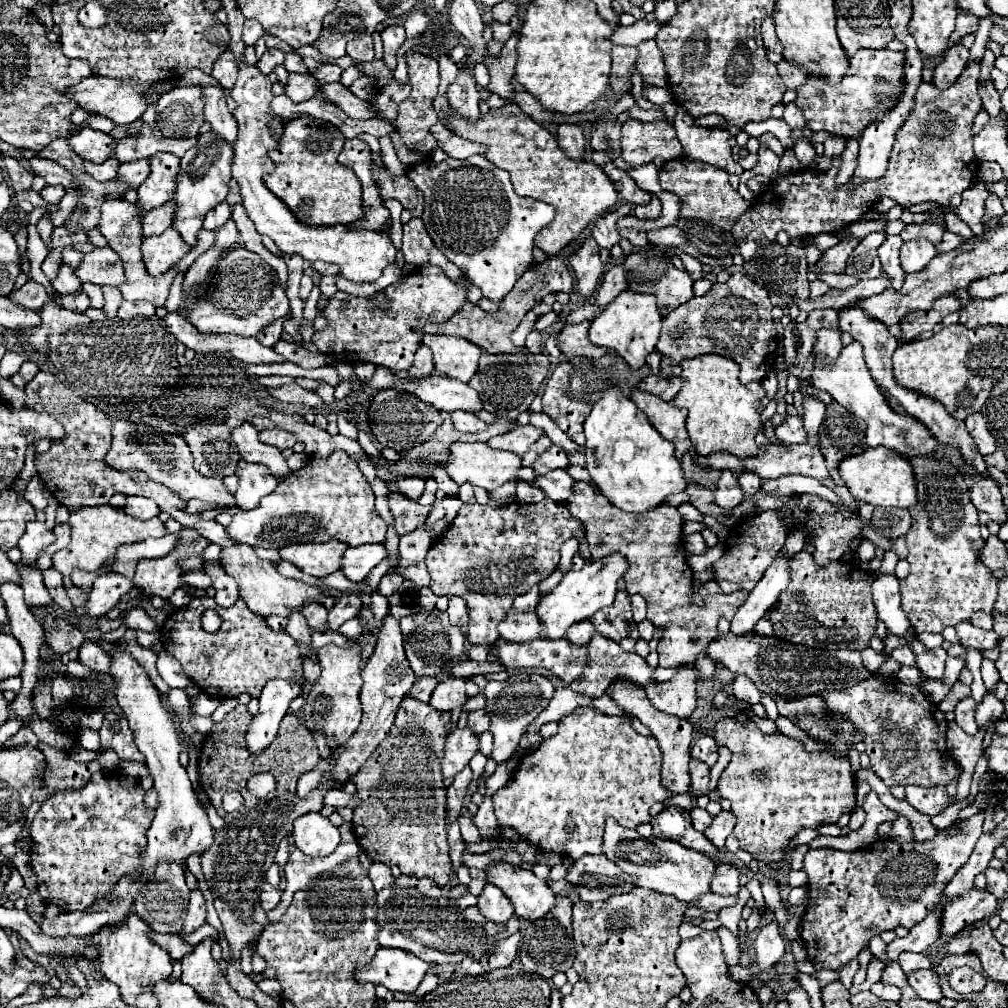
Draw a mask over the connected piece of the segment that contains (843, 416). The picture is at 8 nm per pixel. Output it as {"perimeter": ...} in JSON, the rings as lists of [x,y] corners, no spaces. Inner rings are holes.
{"perimeter":[[[830,403],[826,407],[826,417],[820,425],[820,449],[824,453],[830,477],[844,485],[838,465],[844,457],[862,453],[862,431],[858,421],[838,403]]]}

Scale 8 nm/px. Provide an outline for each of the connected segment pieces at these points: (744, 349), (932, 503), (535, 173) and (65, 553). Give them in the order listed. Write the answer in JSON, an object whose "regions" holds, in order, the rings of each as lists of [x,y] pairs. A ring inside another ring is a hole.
{"regions":[[[[732,275],[726,283],[714,283],[702,297],[692,297],[682,307],[676,307],[662,319],[662,333],[656,349],[668,355],[672,363],[684,357],[716,353],[730,357],[740,365],[740,381],[762,381],[776,361],[776,327],[772,319],[770,295],[764,287],[750,281],[746,275]]],[[[918,457],[918,459],[910,459],[910,463],[918,479],[918,505],[910,509],[912,527],[906,533],[906,543],[908,543],[906,559],[910,563],[910,575],[900,581],[902,611],[906,613],[916,633],[924,633],[924,631],[942,633],[944,627],[948,625],[958,625],[962,621],[968,621],[972,613],[978,609],[990,613],[998,597],[998,577],[994,577],[994,571],[988,569],[980,559],[986,541],[980,535],[979,512],[970,503],[966,479],[960,477],[956,471],[950,471],[948,463],[938,463],[936,459]]],[[[506,103],[500,109],[490,109],[490,113],[482,115],[478,125],[468,125],[464,119],[460,119],[460,115],[454,113],[454,121],[448,125],[448,129],[470,141],[486,145],[488,151],[484,157],[510,173],[514,191],[518,195],[546,201],[556,209],[554,223],[544,227],[536,239],[536,247],[540,247],[546,255],[558,255],[566,245],[584,235],[584,231],[598,217],[606,215],[620,201],[614,183],[602,167],[586,159],[578,161],[566,157],[554,135],[532,117],[522,113],[514,103]]],[[[110,505],[80,507],[80,509],[72,511],[68,523],[72,525],[72,541],[66,549],[54,553],[54,557],[52,557],[52,561],[54,561],[52,565],[62,573],[62,579],[66,585],[70,585],[70,575],[74,569],[94,571],[104,565],[112,565],[114,557],[116,557],[116,549],[120,545],[132,545],[132,543],[146,541],[150,537],[166,535],[166,527],[158,517],[152,517],[150,521],[138,521]]]]}

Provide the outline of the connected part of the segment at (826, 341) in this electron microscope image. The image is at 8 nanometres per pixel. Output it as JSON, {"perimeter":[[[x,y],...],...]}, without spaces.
{"perimeter":[[[822,329],[818,331],[818,339],[814,345],[814,357],[818,355],[826,355],[828,359],[836,359],[842,351],[842,343],[840,343],[840,331],[838,329]]]}

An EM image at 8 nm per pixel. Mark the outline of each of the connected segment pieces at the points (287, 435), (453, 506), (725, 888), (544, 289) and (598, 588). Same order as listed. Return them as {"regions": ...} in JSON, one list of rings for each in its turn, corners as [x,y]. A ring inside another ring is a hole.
{"regions":[[[[274,427],[274,429],[266,429],[266,431],[262,431],[260,433],[260,441],[262,443],[268,443],[268,445],[274,445],[276,449],[288,449],[288,447],[292,447],[294,443],[296,443],[296,437],[294,437],[294,433],[290,433],[290,431],[284,431],[284,429],[280,429],[280,427]]],[[[446,496],[442,499],[441,503],[445,510],[445,518],[451,524],[460,510],[462,501],[460,501],[459,497]]],[[[720,863],[718,871],[714,875],[714,893],[720,895],[736,895],[740,889],[740,877],[738,869],[730,863]]],[[[550,257],[544,263],[536,263],[532,269],[528,269],[518,283],[514,285],[514,289],[504,297],[502,307],[496,313],[486,313],[484,309],[480,309],[478,305],[466,303],[460,313],[452,315],[450,319],[446,319],[444,323],[428,323],[424,325],[424,333],[438,333],[438,335],[454,335],[454,337],[462,337],[468,339],[470,343],[478,345],[480,349],[494,353],[494,355],[518,355],[518,357],[532,357],[532,353],[526,347],[516,347],[510,341],[510,333],[518,327],[518,323],[522,321],[522,317],[526,315],[526,311],[530,311],[534,305],[538,305],[542,301],[544,295],[548,293],[558,293],[558,291],[572,291],[572,275],[568,265],[560,259],[560,257]]],[[[612,553],[602,559],[592,559],[580,571],[568,571],[564,579],[558,583],[558,587],[554,587],[536,607],[538,617],[546,623],[546,631],[542,631],[542,637],[544,639],[562,637],[572,623],[588,619],[598,609],[608,607],[614,601],[618,581],[626,575],[628,569],[630,569],[628,559],[622,553]]]]}

